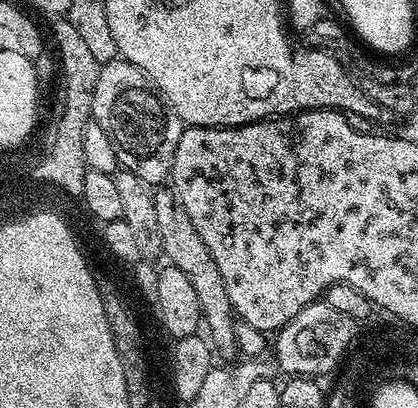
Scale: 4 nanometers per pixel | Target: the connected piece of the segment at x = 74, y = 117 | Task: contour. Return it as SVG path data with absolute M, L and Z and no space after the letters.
M56 19L51 27L54 33L53 44L62 48L62 55L64 55L66 81L68 81L66 83L66 87L68 87L68 113L64 117L64 123L60 125L52 155L46 159L40 173L44 175L49 186L58 187L76 197L83 191L84 177L88 170L85 163L82 137L84 137L84 127L92 119L92 97L95 93L96 81L99 79L101 63L96 61L96 57L90 55L88 46L84 45L84 41L77 34L72 33L74 29L70 25L64 25Z

